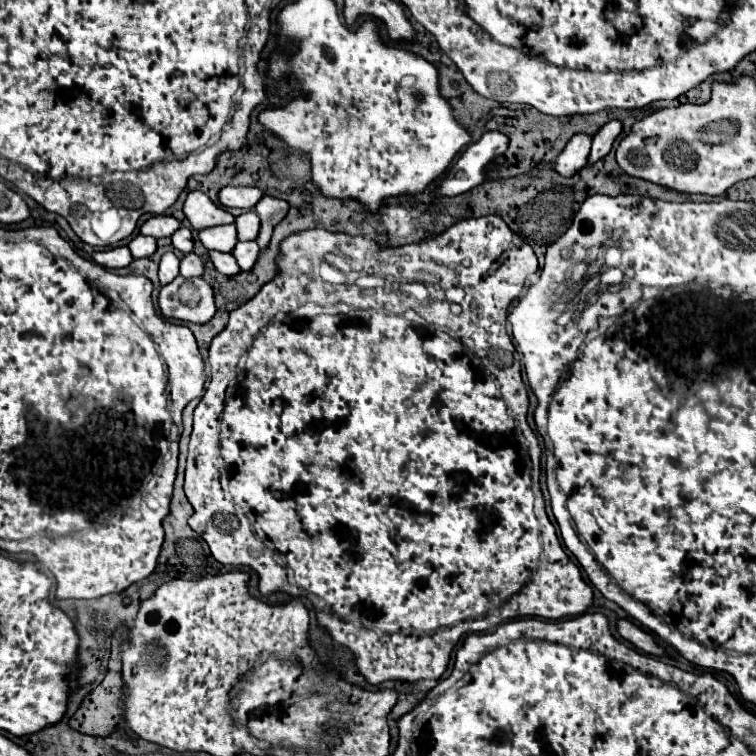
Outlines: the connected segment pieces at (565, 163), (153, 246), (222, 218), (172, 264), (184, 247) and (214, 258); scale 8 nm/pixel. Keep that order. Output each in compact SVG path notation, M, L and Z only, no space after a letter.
M575 134L565 146L565 150L555 158L553 170L565 178L573 176L587 164L589 148L591 148L591 138L587 134Z
M139 234L129 242L129 250L131 250L133 258L149 258L157 250L157 240L151 236Z
M191 192L185 200L183 212L191 226L195 230L205 230L211 226L221 226L221 224L233 224L235 218L223 208L217 206L207 194L203 192Z
M165 252L159 262L159 282L161 286L169 284L175 276L179 276L179 258L173 252Z
M179 228L179 230L171 236L171 240L173 240L173 246L175 246L177 250L181 250L183 254L189 254L189 252L193 250L193 236L191 236L189 228Z
M209 252L209 258L211 258L211 262L215 264L215 268L221 272L221 274L225 274L225 276L235 276L235 274L239 274L241 272L241 268L239 268L239 264L235 262L235 256L233 254L225 254L225 252Z

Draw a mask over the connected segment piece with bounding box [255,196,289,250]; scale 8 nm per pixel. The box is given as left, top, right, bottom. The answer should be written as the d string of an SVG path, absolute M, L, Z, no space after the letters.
M263 196L259 200L259 204L255 206L255 212L261 218L261 232L259 232L259 238L257 238L257 244L259 244L261 250L265 250L269 246L273 228L285 218L287 210L289 210L289 204L281 198L273 198L273 196Z

